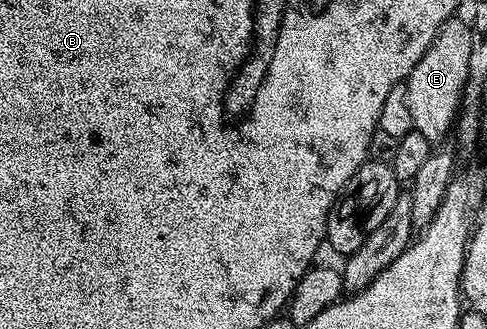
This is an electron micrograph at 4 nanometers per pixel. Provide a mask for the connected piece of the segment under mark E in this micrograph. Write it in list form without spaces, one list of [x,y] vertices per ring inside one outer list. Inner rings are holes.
[[[452,17],[445,21],[445,25],[441,30],[439,30],[436,35],[434,41],[429,45],[429,49],[425,49],[425,53],[421,57],[421,61],[417,61],[417,65],[413,65],[413,69],[411,72],[407,74],[405,80],[405,86],[407,88],[407,96],[409,97],[409,113],[413,113],[413,125],[415,126],[415,130],[420,131],[421,133],[425,133],[425,137],[432,145],[438,144],[440,141],[438,139],[448,138],[449,132],[452,130],[453,124],[457,118],[457,112],[459,110],[459,104],[463,98],[463,86],[467,84],[467,66],[469,65],[469,53],[471,52],[471,29],[468,23],[468,20],[465,18],[459,19],[460,17]]]

